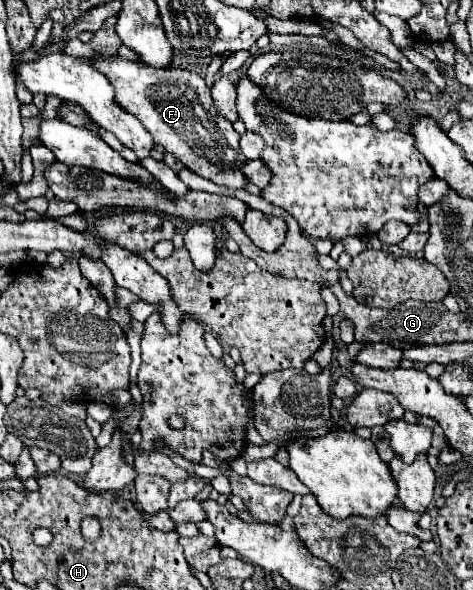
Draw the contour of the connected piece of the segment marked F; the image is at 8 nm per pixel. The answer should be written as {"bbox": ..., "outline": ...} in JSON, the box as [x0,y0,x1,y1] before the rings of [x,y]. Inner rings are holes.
{"bbox":[93,56,249,190],"outline":[[[119,56],[109,60],[93,58],[93,64],[97,64],[97,70],[101,70],[115,86],[117,104],[137,116],[165,152],[177,156],[191,172],[215,182],[217,186],[237,190],[249,184],[243,174],[247,160],[239,150],[239,134],[233,124],[217,112],[211,92],[199,74],[179,68],[159,70]]]}

